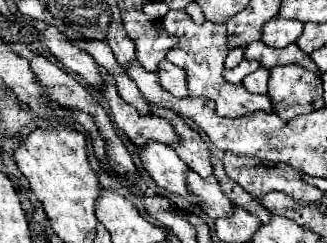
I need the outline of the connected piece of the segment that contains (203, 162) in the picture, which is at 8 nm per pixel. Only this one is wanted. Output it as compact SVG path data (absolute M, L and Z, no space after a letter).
M150 105L154 115L160 115L164 119L168 119L172 123L172 127L176 129L176 133L180 135L180 143L174 145L174 151L178 153L178 157L182 161L186 161L186 165L196 171L200 177L210 177L212 175L212 153L208 149L208 145L202 141L200 133L194 131L190 125L184 123L184 119L180 115L176 115L170 109L160 109Z

